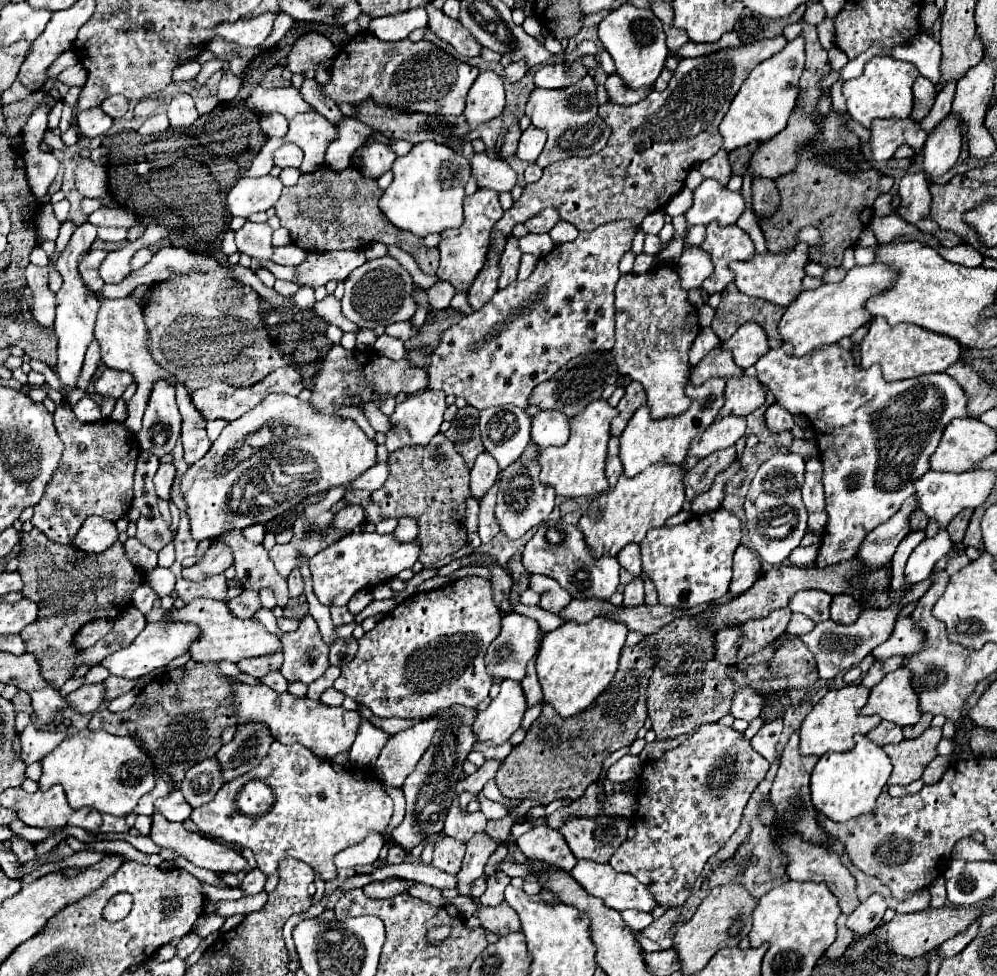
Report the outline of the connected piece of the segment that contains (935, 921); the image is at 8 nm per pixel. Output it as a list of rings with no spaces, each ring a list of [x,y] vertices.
[[[976,905],[972,907],[940,907],[940,909],[926,909],[922,913],[908,913],[908,915],[896,915],[890,923],[878,927],[872,935],[868,935],[866,939],[854,943],[854,947],[850,947],[846,951],[846,955],[850,959],[858,959],[860,955],[864,955],[864,951],[876,943],[886,943],[890,947],[890,951],[904,955],[904,957],[918,957],[924,955],[936,947],[940,947],[946,939],[954,937],[956,933],[964,931],[976,917],[980,915],[980,909]]]

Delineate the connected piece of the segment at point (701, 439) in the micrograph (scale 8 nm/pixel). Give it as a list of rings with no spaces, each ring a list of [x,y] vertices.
[[[724,417],[716,423],[712,423],[702,435],[694,439],[690,445],[688,455],[706,457],[714,451],[732,447],[742,435],[746,433],[746,419],[744,417]]]

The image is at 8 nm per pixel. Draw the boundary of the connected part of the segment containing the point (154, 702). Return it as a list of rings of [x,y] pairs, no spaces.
[[[196,663],[190,671],[172,669],[154,677],[146,687],[140,689],[136,703],[122,713],[98,709],[92,715],[88,729],[104,729],[112,735],[138,737],[154,765],[168,773],[174,783],[182,783],[184,773],[194,767],[194,763],[216,755],[216,751],[222,747],[220,735],[230,725],[236,725],[236,715],[228,679],[218,671],[216,665]]]

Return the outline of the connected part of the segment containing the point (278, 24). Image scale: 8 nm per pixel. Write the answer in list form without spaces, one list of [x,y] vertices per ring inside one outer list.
[[[280,13],[278,15],[278,19],[274,21],[274,33],[260,45],[262,49],[272,49],[282,37],[284,37],[284,33],[292,27],[292,23],[294,23],[294,19],[290,17],[290,15],[286,15],[286,13]]]

